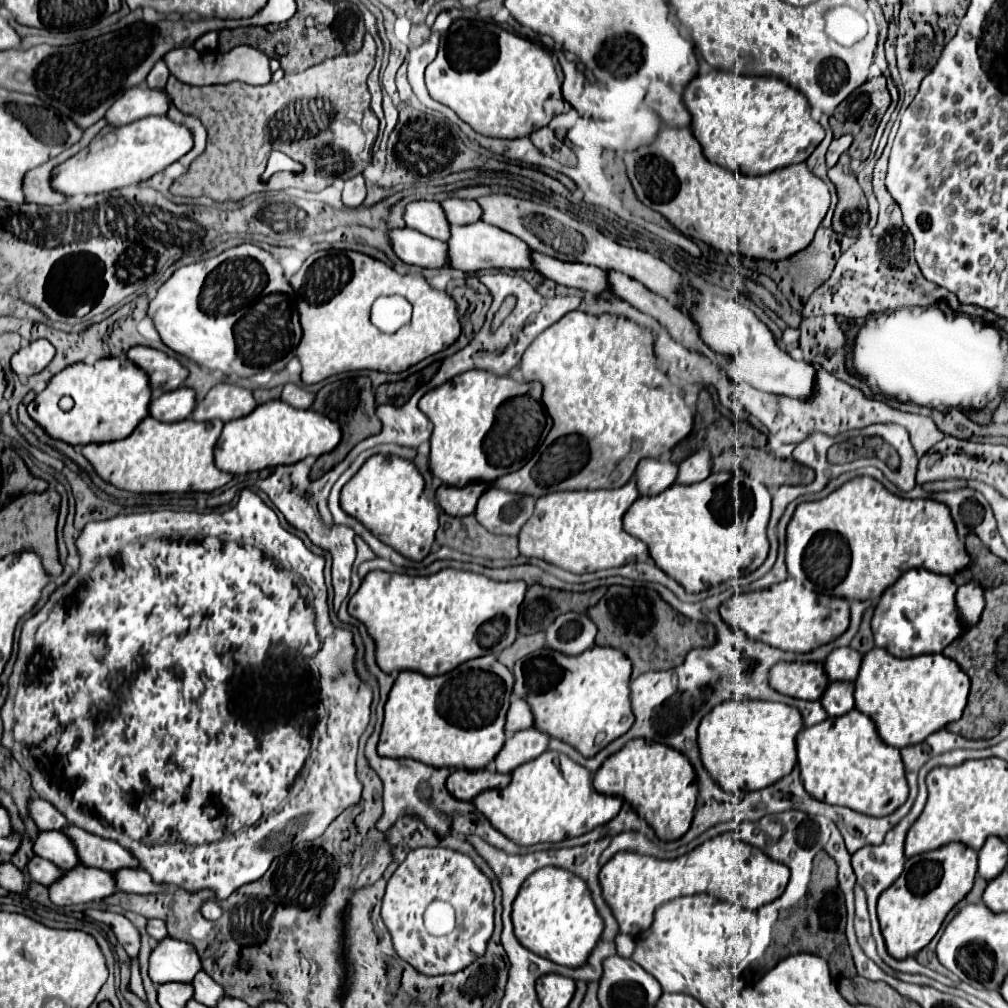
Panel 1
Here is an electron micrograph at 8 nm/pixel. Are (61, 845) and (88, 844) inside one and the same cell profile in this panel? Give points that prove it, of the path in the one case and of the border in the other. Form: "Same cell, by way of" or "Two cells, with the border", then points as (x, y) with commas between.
Two cells, with the border (64, 832), (76, 846), (78, 857), (82, 860), (82, 864)

